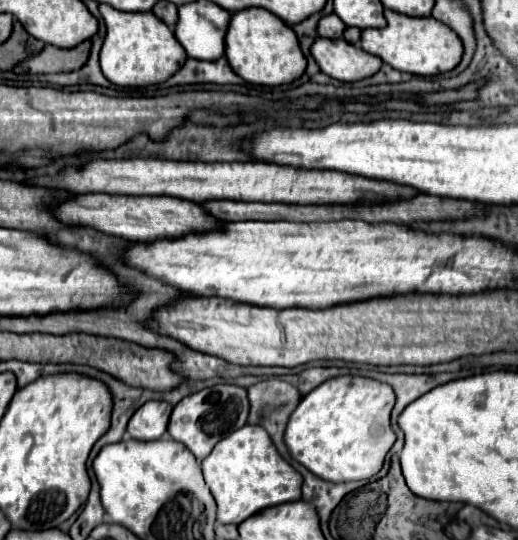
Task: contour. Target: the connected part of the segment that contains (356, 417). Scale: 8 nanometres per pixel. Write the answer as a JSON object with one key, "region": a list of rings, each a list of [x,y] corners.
{"region":[[[355,375],[329,379],[301,399],[287,423],[285,443],[293,459],[325,481],[369,479],[381,471],[385,455],[397,439],[391,429],[393,405],[391,385]]]}

